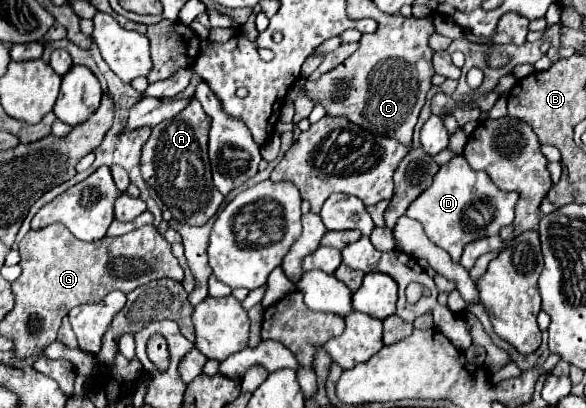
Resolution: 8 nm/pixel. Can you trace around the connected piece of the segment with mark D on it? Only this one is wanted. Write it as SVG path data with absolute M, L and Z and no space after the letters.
M462 155L448 161L448 165L440 167L432 185L408 207L406 215L422 223L428 239L444 249L452 261L460 261L464 247L480 237L496 235L500 227L510 225L514 219L518 195L500 191L486 171L472 171Z

